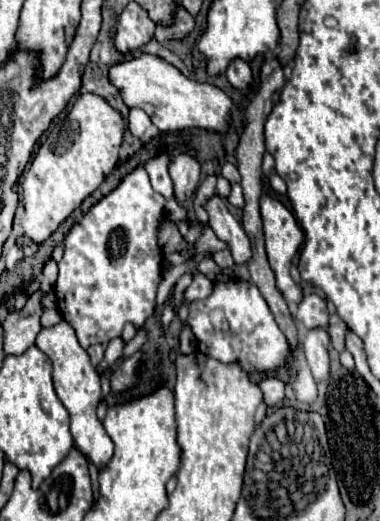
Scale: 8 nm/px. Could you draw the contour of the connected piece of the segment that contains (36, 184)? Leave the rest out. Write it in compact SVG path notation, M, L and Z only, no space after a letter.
M80 94L68 112L64 130L50 130L46 142L38 148L32 166L22 182L26 238L42 244L50 234L88 198L118 162L118 150L124 134L124 120L120 112L108 112L108 102L96 94Z

